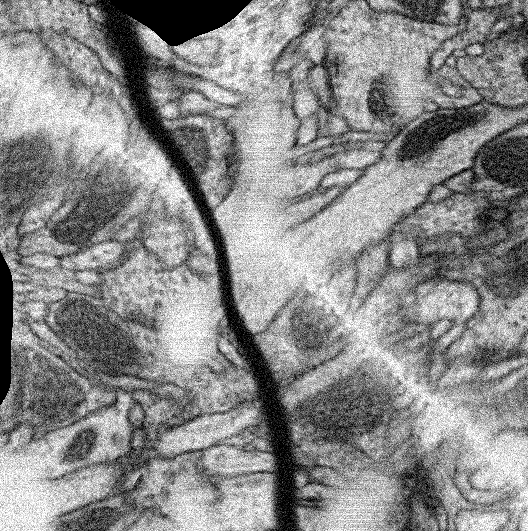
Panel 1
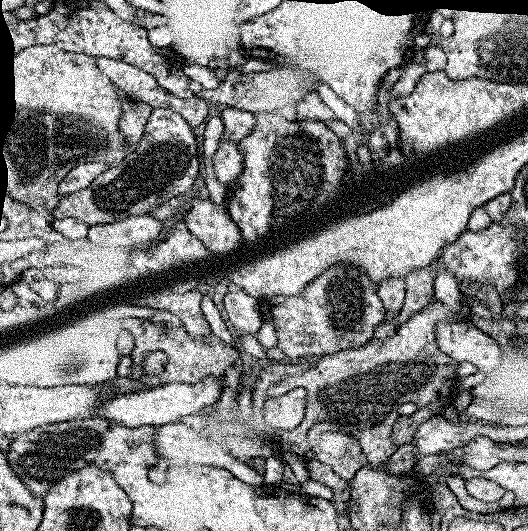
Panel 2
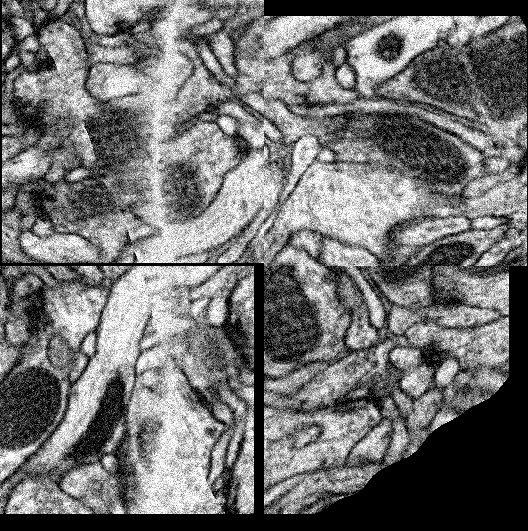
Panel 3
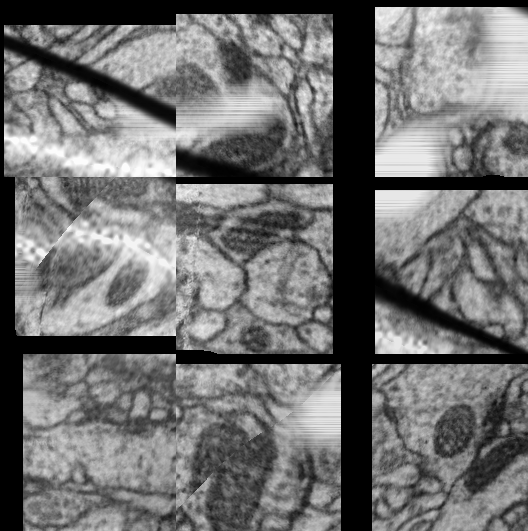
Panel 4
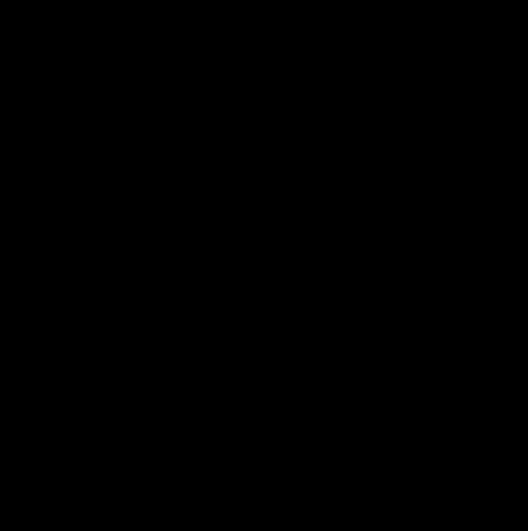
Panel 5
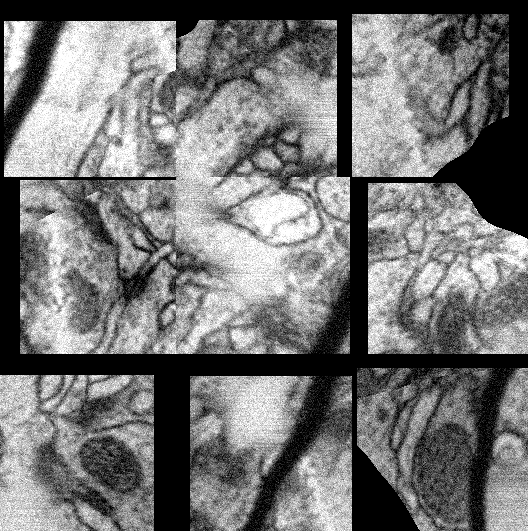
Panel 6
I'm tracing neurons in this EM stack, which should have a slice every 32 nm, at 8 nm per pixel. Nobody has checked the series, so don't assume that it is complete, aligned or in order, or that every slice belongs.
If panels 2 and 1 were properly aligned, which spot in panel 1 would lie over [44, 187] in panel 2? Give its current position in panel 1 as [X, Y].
[2, 233]

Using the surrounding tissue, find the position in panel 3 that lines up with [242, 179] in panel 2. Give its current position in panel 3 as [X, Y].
[329, 285]

